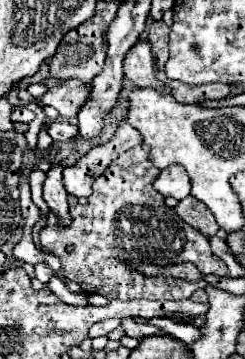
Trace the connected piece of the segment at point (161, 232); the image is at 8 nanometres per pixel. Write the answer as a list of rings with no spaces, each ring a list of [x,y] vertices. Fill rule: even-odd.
[[[138,144],[126,154],[118,156],[108,170],[94,180],[92,186],[92,196],[88,198],[88,204],[74,206],[70,208],[72,224],[68,228],[60,226],[46,226],[40,232],[40,244],[42,250],[48,254],[54,254],[62,262],[64,276],[78,282],[86,294],[98,292],[106,298],[118,298],[118,300],[132,300],[132,298],[146,298],[146,300],[184,300],[190,298],[194,290],[206,288],[206,282],[182,282],[182,280],[172,280],[172,278],[146,278],[144,274],[132,270],[128,262],[146,262],[146,264],[178,264],[178,262],[192,262],[198,266],[202,274],[216,274],[216,276],[226,276],[226,264],[216,258],[210,250],[210,242],[206,236],[202,236],[198,230],[188,226],[174,208],[166,206],[164,196],[158,194],[152,186],[154,178],[158,178],[160,168],[150,162],[150,150],[146,144]],[[66,244],[72,244],[74,250],[66,252]]]

